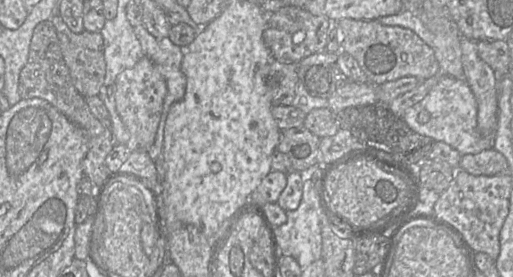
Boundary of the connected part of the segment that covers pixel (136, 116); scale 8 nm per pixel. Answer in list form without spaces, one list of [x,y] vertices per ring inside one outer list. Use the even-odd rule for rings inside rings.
[[[143,56],[134,67],[122,71],[116,77],[116,110],[130,134],[130,139],[124,144],[130,152],[148,152],[153,145],[166,94],[165,79],[157,66],[146,56]]]

